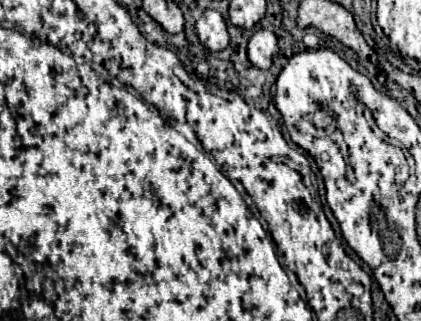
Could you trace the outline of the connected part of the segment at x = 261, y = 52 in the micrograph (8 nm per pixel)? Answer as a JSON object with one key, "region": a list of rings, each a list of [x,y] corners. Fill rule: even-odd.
{"region":[[[260,28],[252,34],[248,42],[248,58],[256,68],[270,68],[274,56],[278,54],[278,36],[266,28]]]}

